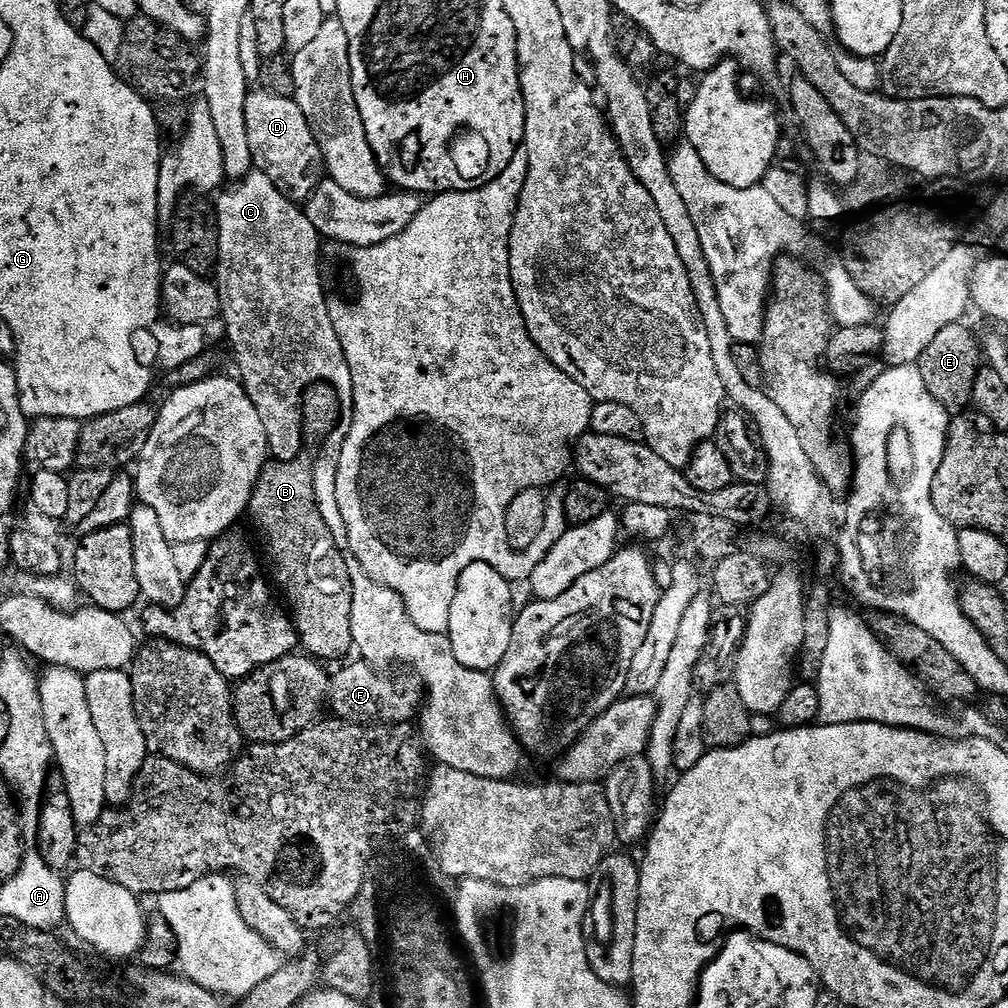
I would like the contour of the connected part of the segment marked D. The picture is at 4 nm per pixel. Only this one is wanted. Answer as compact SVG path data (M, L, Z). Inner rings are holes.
M263 90L249 91L246 98L246 134L250 138L255 167L265 172L291 199L304 202L325 179L324 154L306 114L295 99L282 98Z

